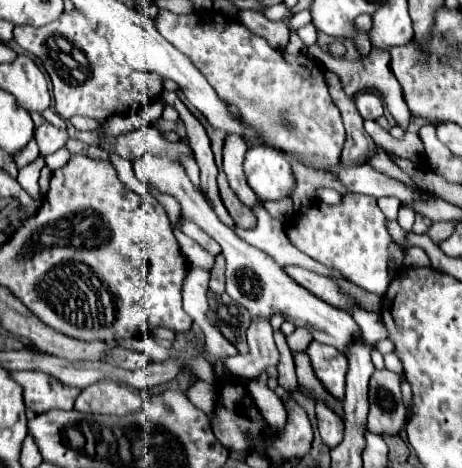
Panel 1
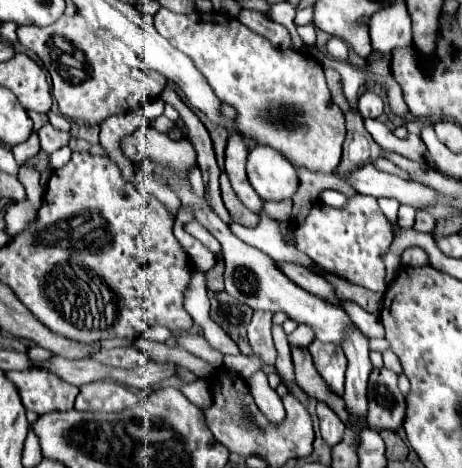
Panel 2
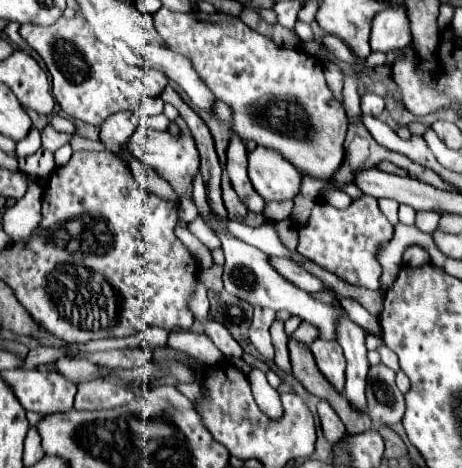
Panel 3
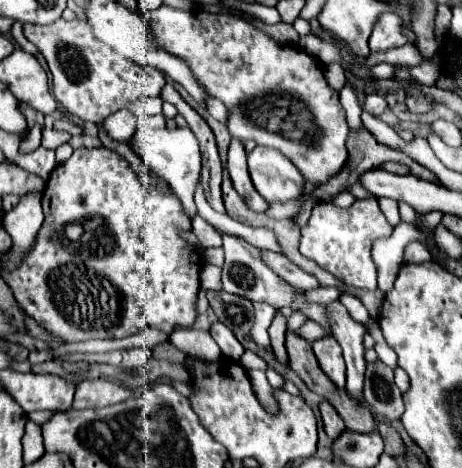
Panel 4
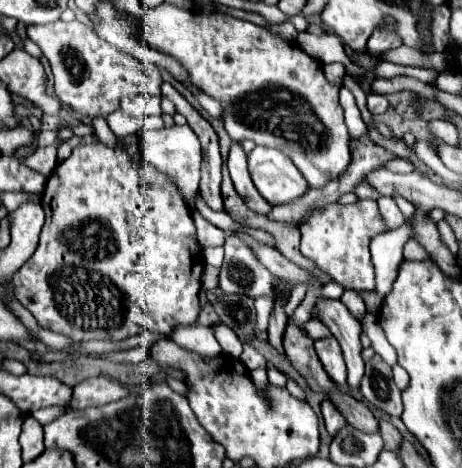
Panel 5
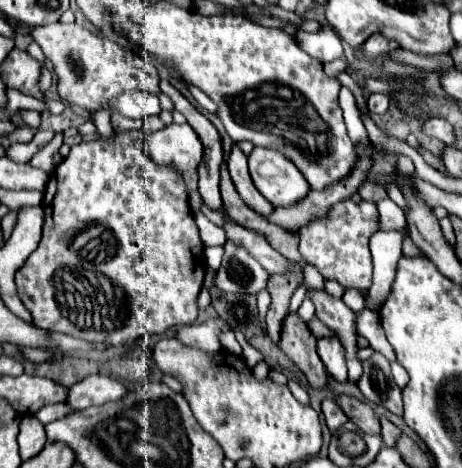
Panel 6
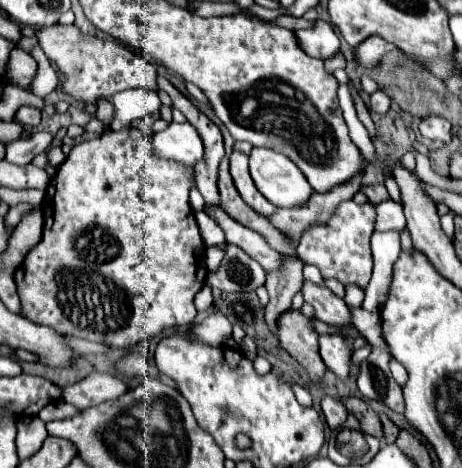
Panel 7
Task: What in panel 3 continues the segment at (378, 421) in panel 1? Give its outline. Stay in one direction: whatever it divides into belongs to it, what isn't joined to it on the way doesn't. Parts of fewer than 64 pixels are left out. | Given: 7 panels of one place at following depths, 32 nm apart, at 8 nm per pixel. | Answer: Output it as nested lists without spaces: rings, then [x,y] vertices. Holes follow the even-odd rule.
[[[384,364],[372,366],[368,372],[368,416],[378,426],[394,426],[404,416],[404,394],[396,386],[394,370]]]

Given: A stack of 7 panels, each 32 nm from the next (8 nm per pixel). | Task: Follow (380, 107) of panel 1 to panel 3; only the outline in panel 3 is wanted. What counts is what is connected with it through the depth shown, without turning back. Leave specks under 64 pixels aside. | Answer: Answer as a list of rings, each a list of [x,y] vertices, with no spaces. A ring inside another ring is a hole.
[[[366,92],[360,98],[360,110],[362,114],[368,114],[368,116],[380,116],[384,110],[384,100],[372,92]]]

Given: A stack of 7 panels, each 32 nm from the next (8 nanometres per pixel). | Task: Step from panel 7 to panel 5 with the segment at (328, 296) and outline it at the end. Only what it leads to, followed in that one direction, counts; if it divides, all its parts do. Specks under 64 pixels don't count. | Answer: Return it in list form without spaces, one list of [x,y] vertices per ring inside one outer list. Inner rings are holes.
[[[320,300],[320,308],[324,308],[324,324],[330,328],[332,336],[342,346],[348,368],[346,386],[350,390],[360,390],[360,380],[364,376],[364,360],[360,344],[362,326],[340,300]]]

